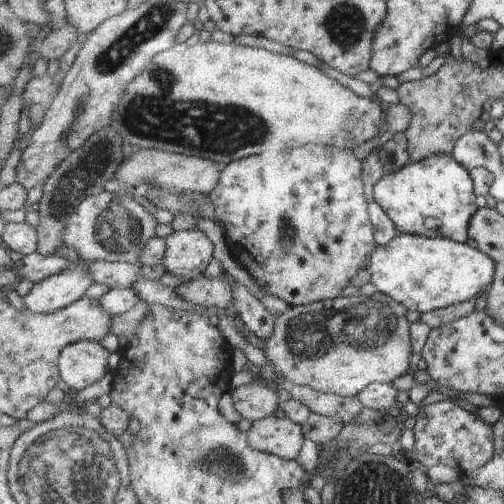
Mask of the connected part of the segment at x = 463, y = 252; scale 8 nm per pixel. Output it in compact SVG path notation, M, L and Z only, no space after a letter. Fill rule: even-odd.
M399 234L387 246L375 248L367 271L377 291L388 294L409 310L430 313L454 304L463 304L487 293L494 283L496 262L485 252L447 237L430 239Z

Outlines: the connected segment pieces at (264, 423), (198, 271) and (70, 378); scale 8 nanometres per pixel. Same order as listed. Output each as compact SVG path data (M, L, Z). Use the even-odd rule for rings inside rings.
M273 414L251 423L246 433L255 450L280 456L283 460L295 460L306 437L300 424L286 415L279 418Z
M201 230L174 231L165 239L167 250L162 264L165 271L173 276L191 281L200 277L214 260L215 246Z
M83 340L66 346L58 356L58 370L61 373L62 380L75 390L85 390L105 378L107 372L113 373L109 368L109 349L105 343L99 341Z

